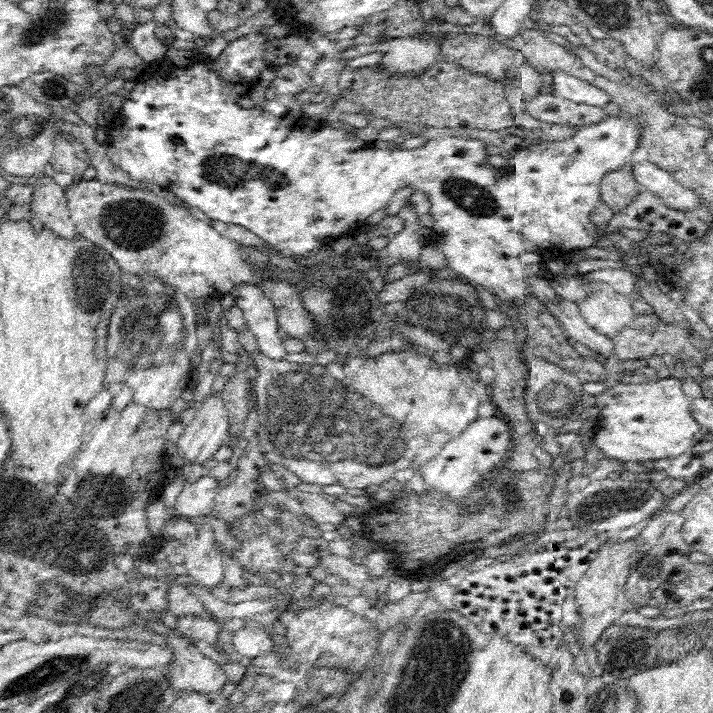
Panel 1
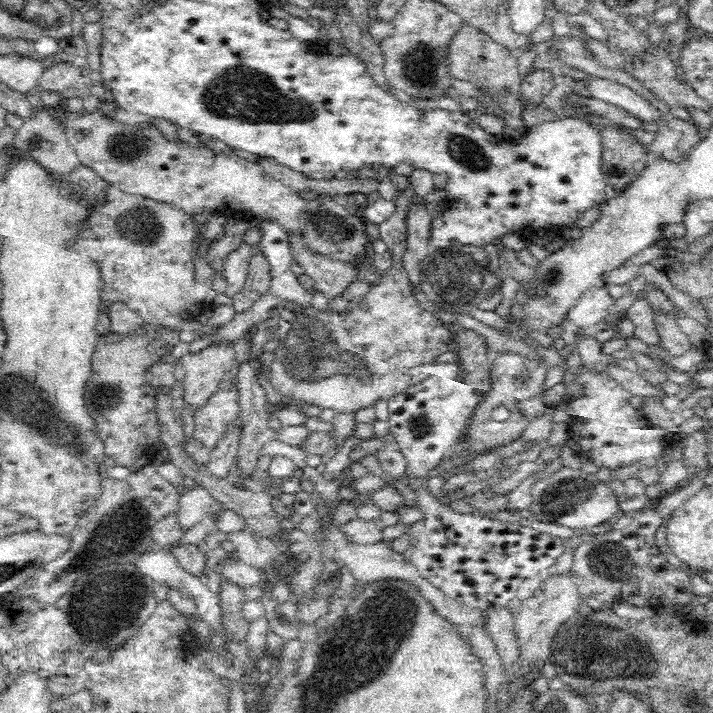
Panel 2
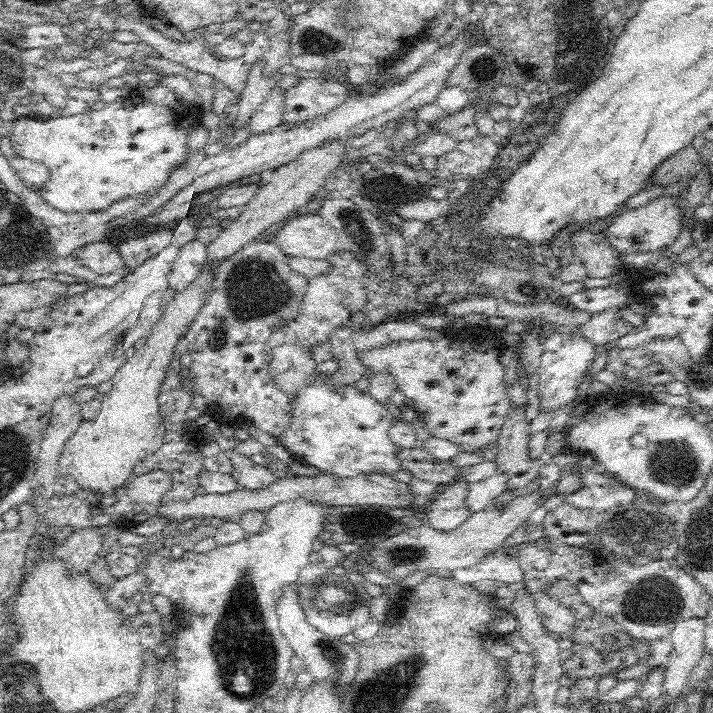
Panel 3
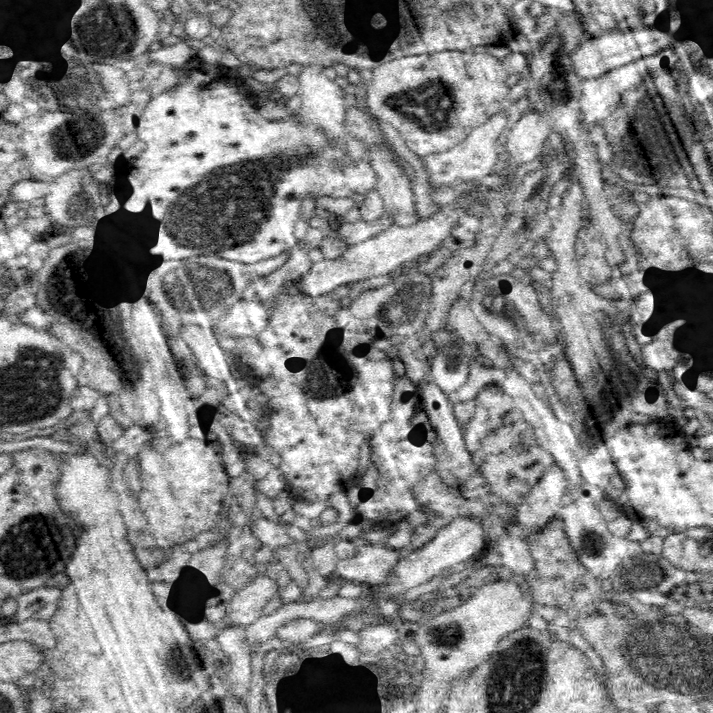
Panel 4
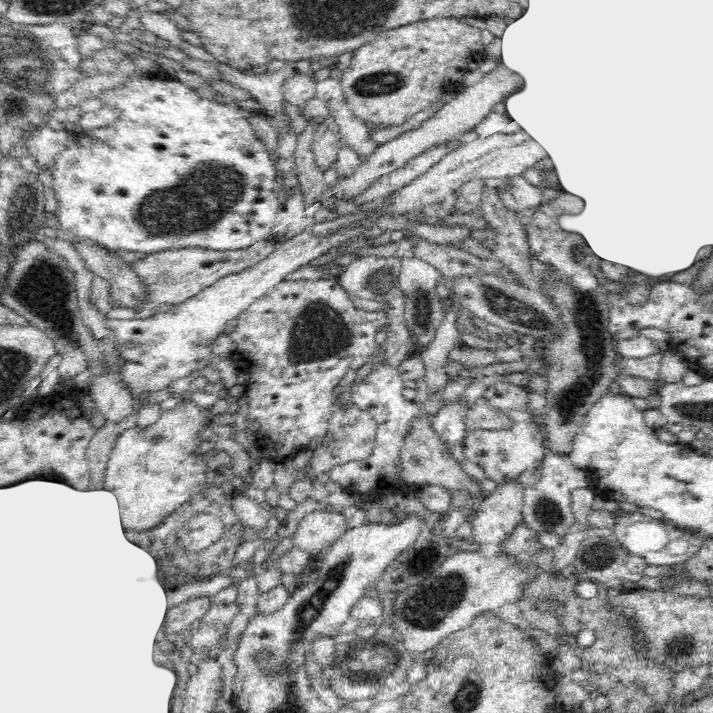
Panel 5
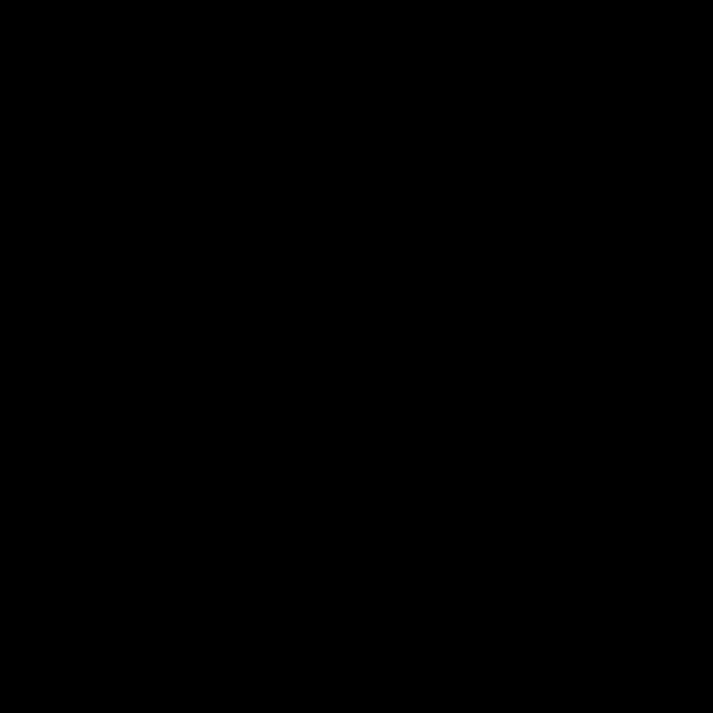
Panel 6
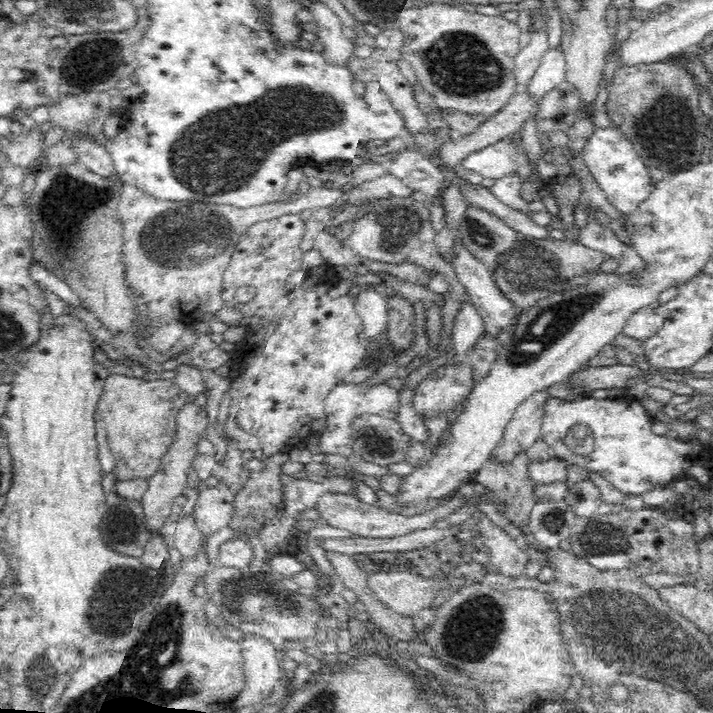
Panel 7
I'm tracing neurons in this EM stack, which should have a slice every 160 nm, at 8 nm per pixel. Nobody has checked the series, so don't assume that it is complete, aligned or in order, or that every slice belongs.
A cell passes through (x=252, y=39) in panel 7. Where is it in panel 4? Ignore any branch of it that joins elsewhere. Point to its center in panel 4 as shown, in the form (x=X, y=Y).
(x=217, y=180)

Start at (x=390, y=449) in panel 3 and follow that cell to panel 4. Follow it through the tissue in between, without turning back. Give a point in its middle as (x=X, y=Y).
(x=400, y=451)

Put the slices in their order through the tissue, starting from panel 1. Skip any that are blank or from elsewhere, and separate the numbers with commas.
1, 2, 7, 4, 5, 3

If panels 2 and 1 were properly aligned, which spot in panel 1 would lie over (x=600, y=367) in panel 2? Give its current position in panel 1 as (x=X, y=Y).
(x=635, y=383)

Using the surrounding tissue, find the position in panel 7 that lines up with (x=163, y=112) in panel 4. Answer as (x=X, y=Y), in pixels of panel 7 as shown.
(x=169, y=47)

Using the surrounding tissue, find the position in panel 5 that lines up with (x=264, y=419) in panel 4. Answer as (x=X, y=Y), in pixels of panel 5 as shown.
(x=245, y=385)

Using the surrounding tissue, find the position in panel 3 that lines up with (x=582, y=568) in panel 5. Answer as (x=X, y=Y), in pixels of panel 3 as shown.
(x=540, y=529)

